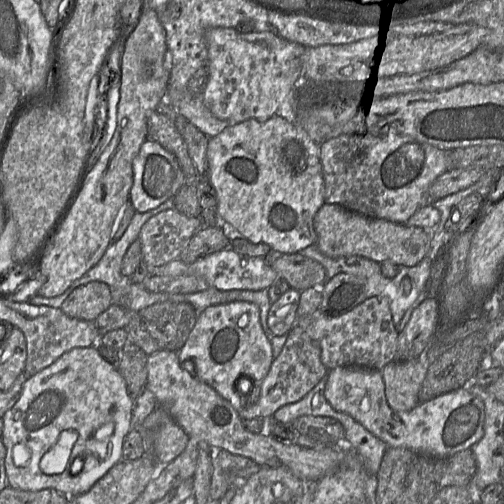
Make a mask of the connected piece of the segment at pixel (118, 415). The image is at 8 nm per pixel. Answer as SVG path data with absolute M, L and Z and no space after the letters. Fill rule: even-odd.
M96 346L76 347L62 354L55 362L42 369L38 373L27 378L22 386L20 397L14 406L3 415L4 422L1 439L6 447L5 470L7 475L7 485L14 489L39 491L42 489L52 489L65 496L75 497L88 492L91 487L101 479L115 464L122 460L123 442L127 434L132 429L132 411L134 407L134 397L129 393L125 379L119 370L106 361L99 353ZM16 444L25 444L30 451L30 459L26 466L17 467L11 457L12 449Z

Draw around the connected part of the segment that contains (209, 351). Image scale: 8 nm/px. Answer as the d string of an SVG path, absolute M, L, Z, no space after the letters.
M247 301L216 304L204 309L198 315L186 343L177 353L181 363L192 360L195 376L214 388L238 411L246 407L242 405L239 386L244 389L253 382L261 382L267 376L274 360L271 341L261 325L259 306Z

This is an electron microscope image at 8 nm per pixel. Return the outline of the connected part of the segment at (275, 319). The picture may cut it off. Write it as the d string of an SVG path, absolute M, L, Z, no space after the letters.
M290 288L270 306L267 326L274 335L287 334L297 325L297 309L301 291Z

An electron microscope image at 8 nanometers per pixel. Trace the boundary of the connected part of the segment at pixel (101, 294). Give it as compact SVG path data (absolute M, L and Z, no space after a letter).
M92 281L74 289L61 305L69 317L95 321L113 303L113 288L106 283Z

